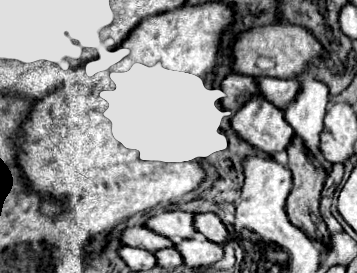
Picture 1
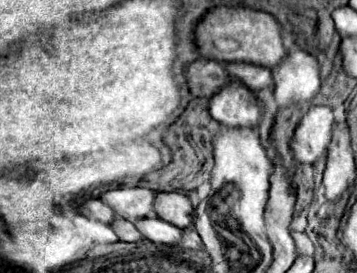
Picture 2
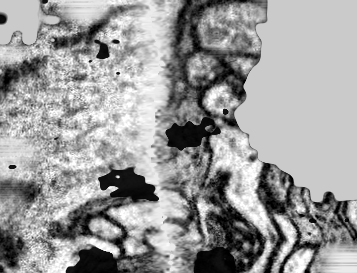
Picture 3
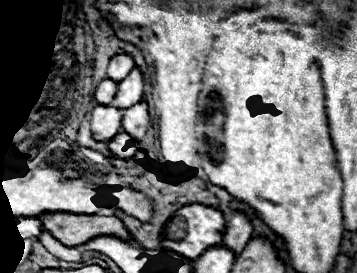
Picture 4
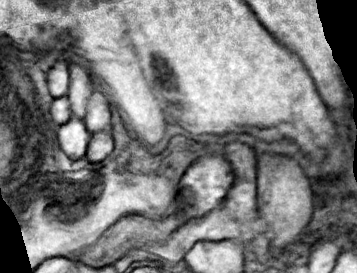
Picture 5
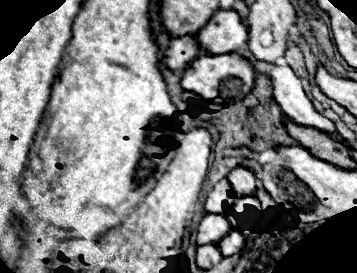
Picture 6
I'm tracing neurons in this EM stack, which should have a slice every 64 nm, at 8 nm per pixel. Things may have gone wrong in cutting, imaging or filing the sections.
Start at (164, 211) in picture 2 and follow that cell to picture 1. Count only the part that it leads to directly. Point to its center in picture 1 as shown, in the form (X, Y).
(209, 225)

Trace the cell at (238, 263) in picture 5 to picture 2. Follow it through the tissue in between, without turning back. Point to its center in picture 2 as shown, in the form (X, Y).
(310, 139)

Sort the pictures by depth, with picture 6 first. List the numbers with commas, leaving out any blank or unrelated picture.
6, 4, 5, 1, 3, 2

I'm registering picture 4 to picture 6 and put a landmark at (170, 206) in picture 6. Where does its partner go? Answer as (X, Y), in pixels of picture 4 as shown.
(174, 98)

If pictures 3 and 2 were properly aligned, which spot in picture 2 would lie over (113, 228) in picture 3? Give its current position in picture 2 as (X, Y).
(114, 212)

